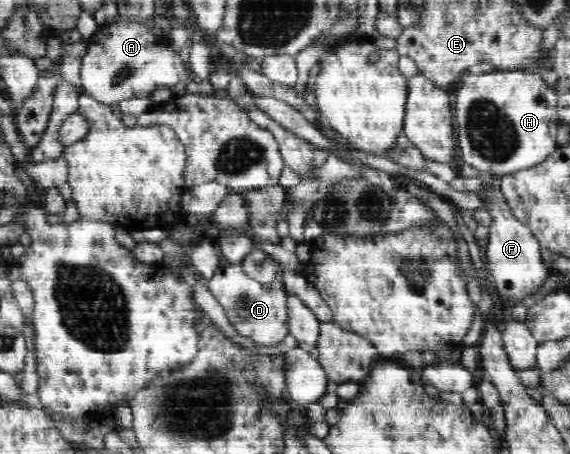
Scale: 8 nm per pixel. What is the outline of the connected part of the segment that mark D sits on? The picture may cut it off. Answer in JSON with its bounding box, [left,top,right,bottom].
[205,264,289,346]

